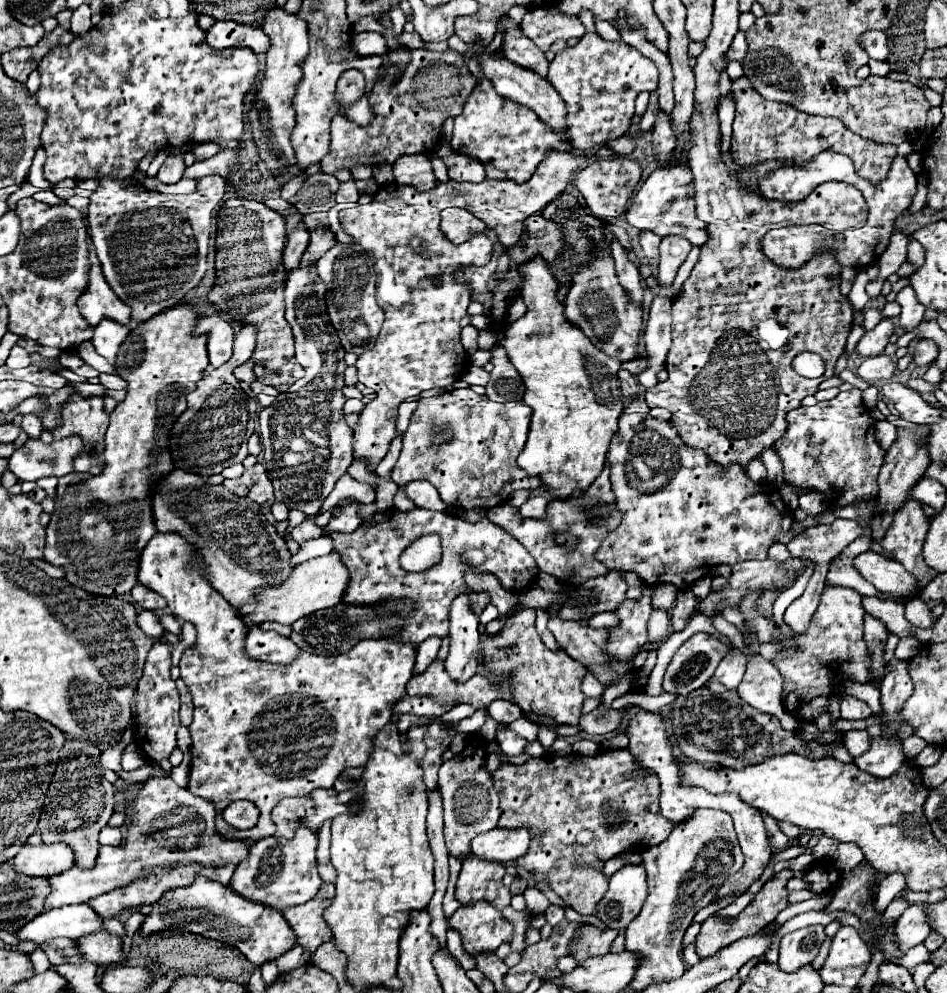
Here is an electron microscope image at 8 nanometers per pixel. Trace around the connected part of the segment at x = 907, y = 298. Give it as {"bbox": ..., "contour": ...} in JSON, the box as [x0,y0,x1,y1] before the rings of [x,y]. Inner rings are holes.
{"bbox":[896,287,926,331],"contour":[[[904,287],[904,289],[898,293],[896,301],[898,301],[900,307],[902,307],[902,313],[900,313],[900,317],[898,317],[898,325],[904,327],[906,331],[912,331],[912,329],[922,321],[926,307],[916,299],[916,293],[914,293],[912,287]]]}

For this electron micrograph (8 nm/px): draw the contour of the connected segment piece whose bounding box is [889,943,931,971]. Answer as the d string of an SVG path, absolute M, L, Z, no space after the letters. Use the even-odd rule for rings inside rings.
M921 943L920 945L916 945L909 949L902 958L892 958L889 961L911 971L916 967L916 965L926 961L930 953L931 952L924 947L924 944Z

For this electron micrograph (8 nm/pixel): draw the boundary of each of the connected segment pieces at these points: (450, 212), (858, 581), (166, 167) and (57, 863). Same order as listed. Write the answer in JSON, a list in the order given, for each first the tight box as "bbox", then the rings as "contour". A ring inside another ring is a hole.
[{"bbox":[442,207,498,245],"contour":[[[448,207],[442,213],[442,233],[446,239],[450,239],[454,245],[460,245],[464,241],[468,241],[472,235],[476,233],[484,233],[488,235],[494,243],[498,239],[498,235],[486,227],[484,221],[480,221],[478,217],[474,217],[470,211],[460,209],[460,207]]]},{"bbox":[828,533,878,597],"contour":[[[866,533],[859,536],[854,542],[848,545],[840,557],[832,563],[832,571],[828,573],[828,583],[836,583],[836,585],[846,585],[852,587],[854,591],[858,591],[860,595],[870,595],[870,597],[878,597],[878,589],[868,583],[866,579],[858,577],[858,571],[854,569],[852,560],[859,554],[868,551],[870,548],[871,538]]]},{"bbox":[158,155,186,185],"contour":[[[168,155],[168,159],[164,161],[164,165],[158,171],[158,181],[166,183],[166,185],[178,183],[182,179],[182,175],[184,175],[184,169],[186,169],[186,163],[184,163],[182,157]]]},{"bbox":[12,843,74,877],"contour":[[[64,843],[54,845],[22,845],[18,855],[12,859],[14,871],[28,877],[52,877],[64,873],[74,865],[74,853]]]}]

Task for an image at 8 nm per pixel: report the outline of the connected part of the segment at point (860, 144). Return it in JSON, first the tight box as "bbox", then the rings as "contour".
{"bbox":[730,77,896,183],"contour":[[[746,77],[734,81],[732,89],[736,99],[736,119],[730,153],[738,165],[752,165],[768,159],[780,159],[798,165],[820,151],[836,151],[848,155],[856,165],[856,173],[872,183],[878,183],[888,175],[892,159],[896,157],[896,145],[878,145],[874,141],[866,141],[848,131],[836,117],[814,117],[800,113],[790,105],[766,101],[752,89]]]}

